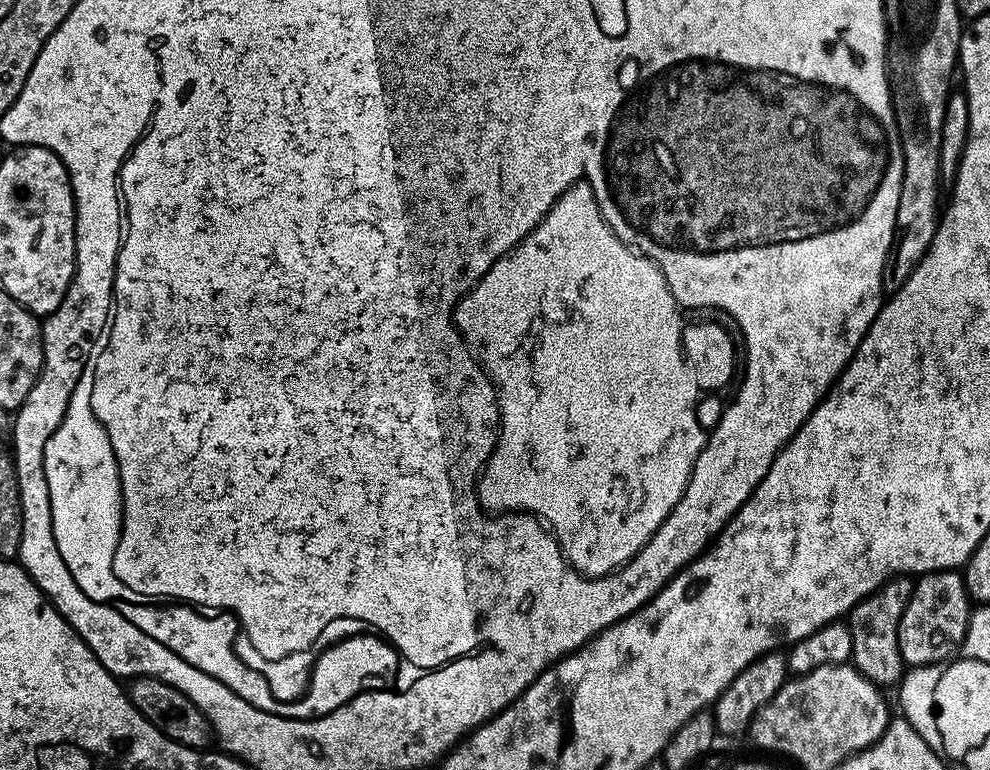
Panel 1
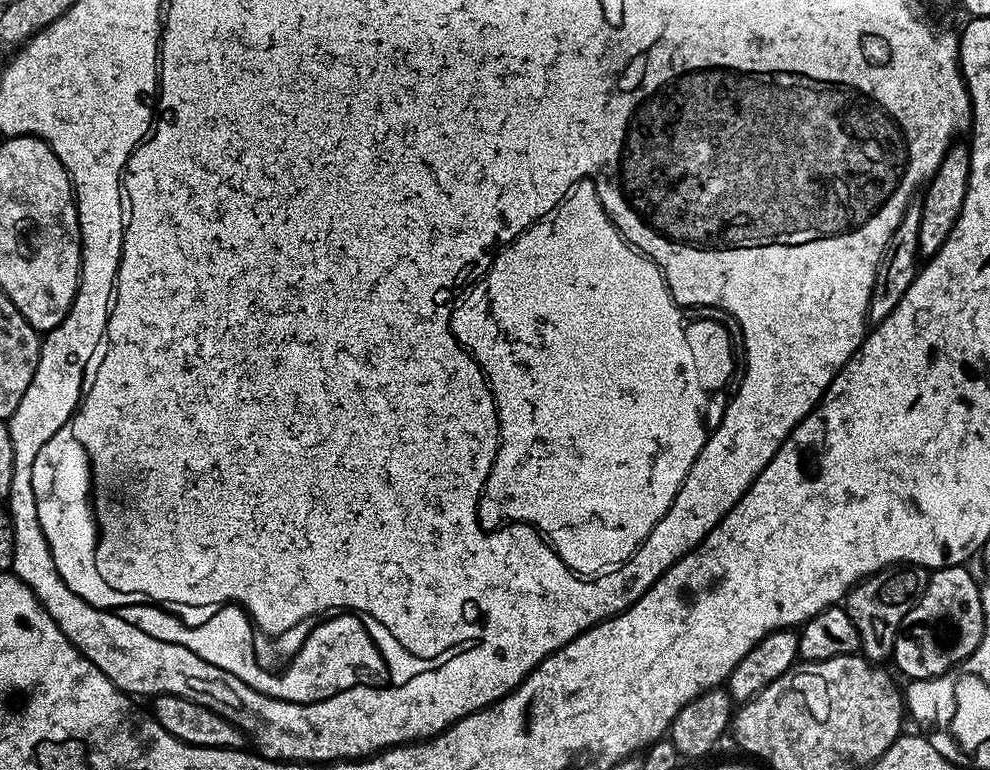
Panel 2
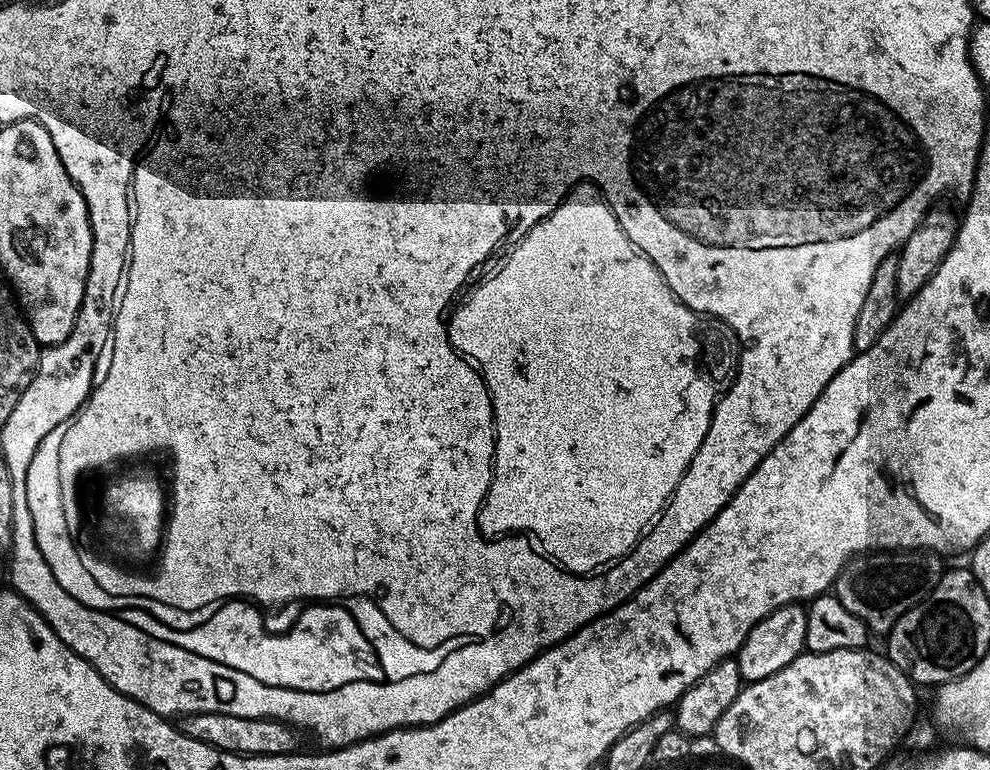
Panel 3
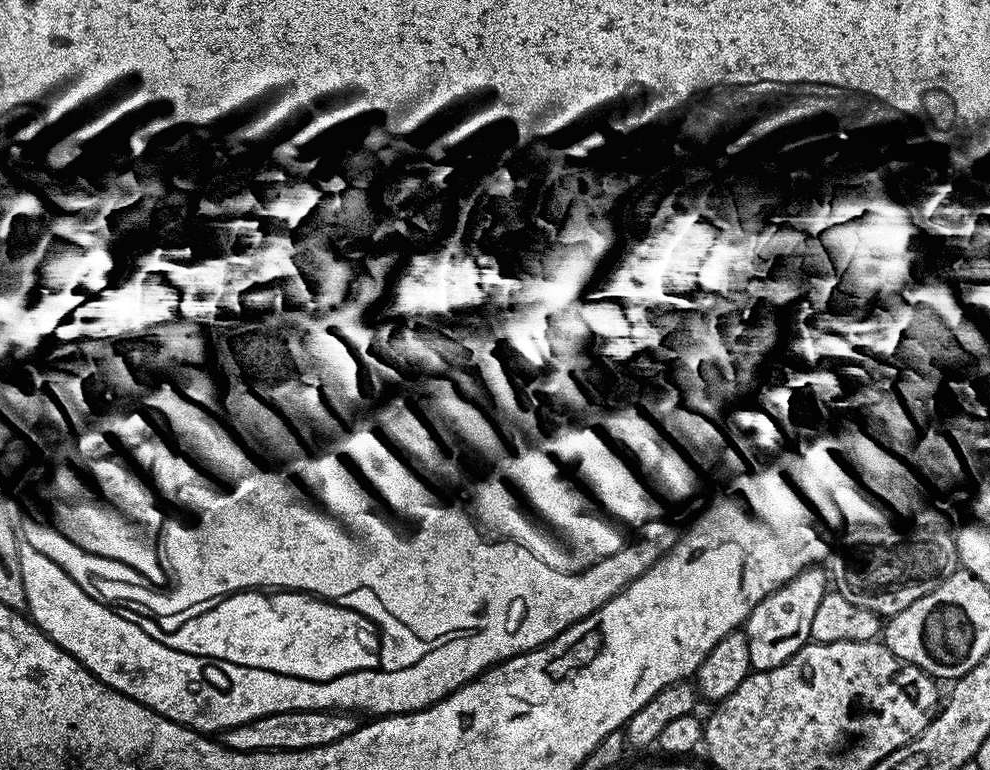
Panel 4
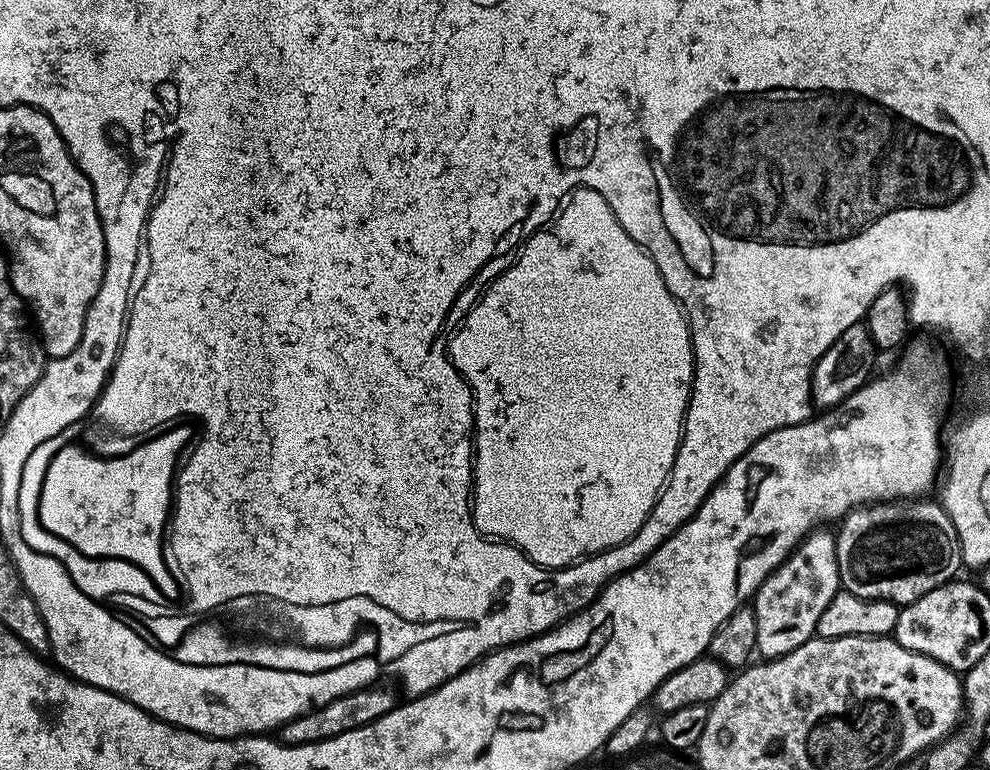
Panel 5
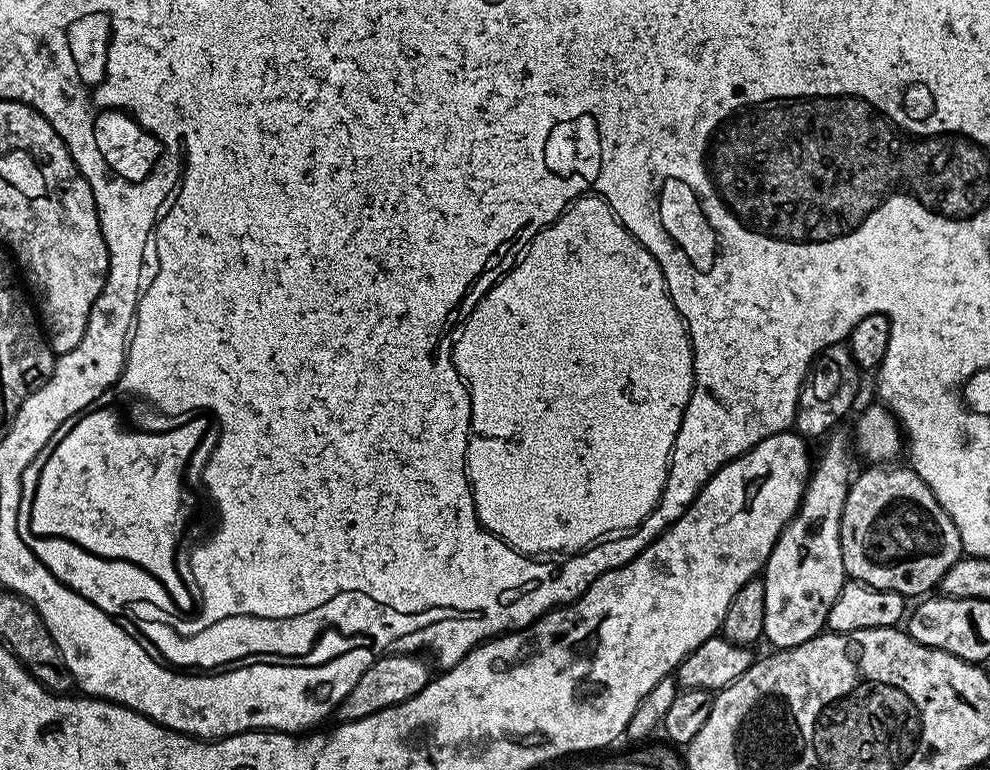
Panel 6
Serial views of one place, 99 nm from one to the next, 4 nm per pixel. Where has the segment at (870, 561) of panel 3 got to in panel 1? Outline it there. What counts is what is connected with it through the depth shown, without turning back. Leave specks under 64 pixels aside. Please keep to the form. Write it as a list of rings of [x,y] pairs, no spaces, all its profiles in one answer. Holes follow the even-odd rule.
[[[911,575],[893,576],[885,580],[880,591],[873,592],[862,602],[855,604],[846,617],[847,626],[854,638],[851,663],[867,680],[877,686],[899,685],[906,671],[898,646],[898,626],[908,599],[912,597],[913,587],[914,580]]]

